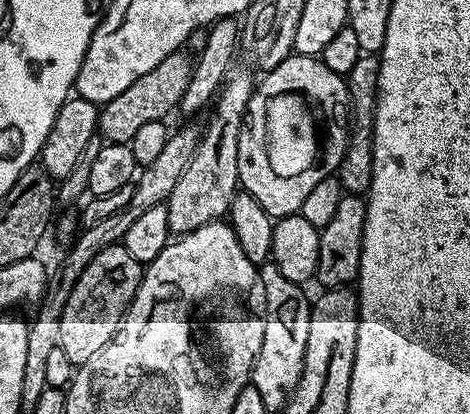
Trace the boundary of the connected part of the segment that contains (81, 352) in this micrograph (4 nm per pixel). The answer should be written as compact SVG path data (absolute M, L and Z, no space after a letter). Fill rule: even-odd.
M122 243L101 250L101 254L97 254L97 258L85 266L81 278L77 278L77 286L73 286L73 294L69 294L65 314L61 314L58 348L65 350L71 364L78 366L85 363L115 337L127 307L137 294L143 269L144 265L139 264L137 258L123 248Z

